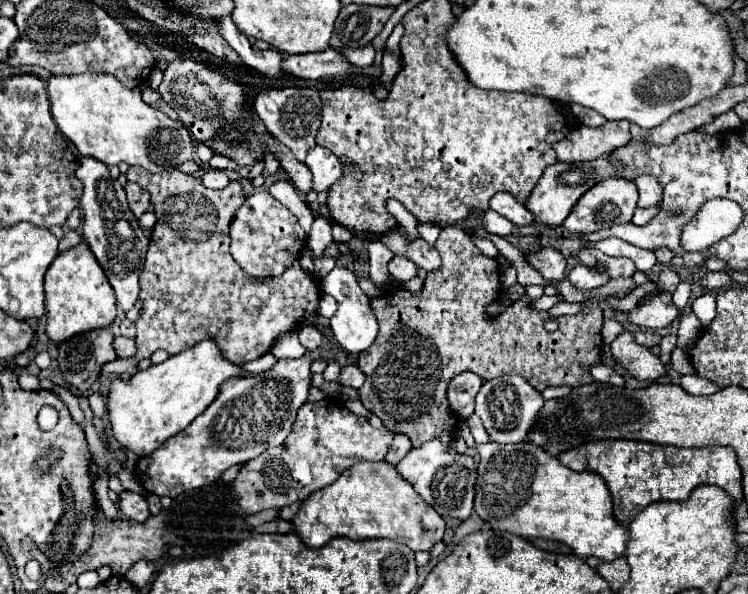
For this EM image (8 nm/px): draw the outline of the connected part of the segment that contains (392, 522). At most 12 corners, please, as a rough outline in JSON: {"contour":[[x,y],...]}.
{"contour":[[387,462],[351,466],[291,522],[309,548],[389,538],[429,552],[445,520]]}

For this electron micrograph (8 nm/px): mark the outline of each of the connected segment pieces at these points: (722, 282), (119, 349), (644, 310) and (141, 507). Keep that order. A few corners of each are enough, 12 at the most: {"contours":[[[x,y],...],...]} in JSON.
{"contours":[[[706,272],[701,284],[708,290],[725,288],[731,276],[725,272]],[[117,336],[113,346],[119,358],[137,352],[135,340]],[[659,292],[627,312],[639,328],[661,330],[679,318],[673,294]],[[123,490],[119,494],[121,512],[145,522],[147,500],[141,494]]]}

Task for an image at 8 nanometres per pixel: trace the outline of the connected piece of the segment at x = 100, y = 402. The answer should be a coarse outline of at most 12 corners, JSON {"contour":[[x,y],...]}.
{"contour":[[99,392],[89,394],[91,410],[97,418],[105,416],[105,398]]}

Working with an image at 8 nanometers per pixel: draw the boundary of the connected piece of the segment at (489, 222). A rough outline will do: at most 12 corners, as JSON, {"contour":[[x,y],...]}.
{"contour":[[485,212],[483,224],[489,234],[503,238],[513,230],[505,216]]}

